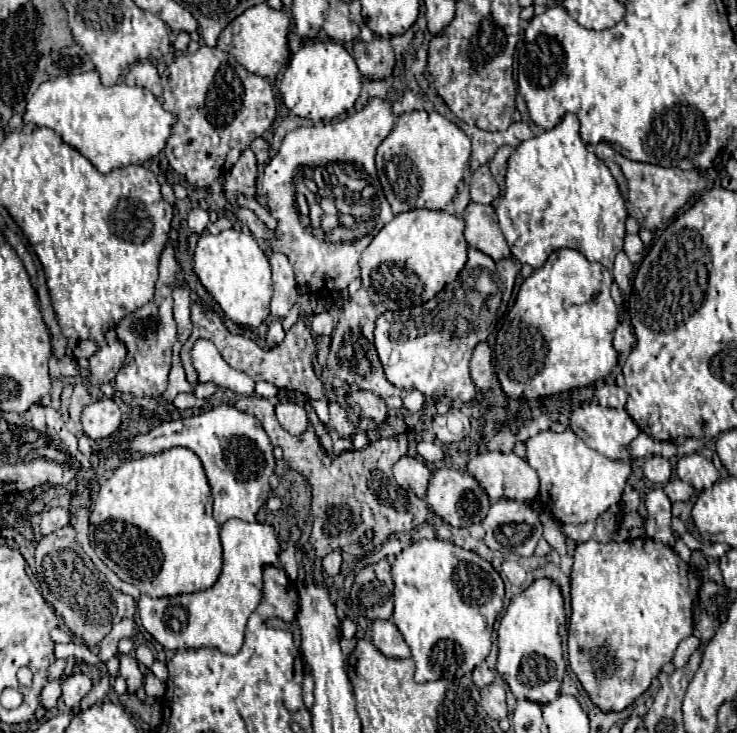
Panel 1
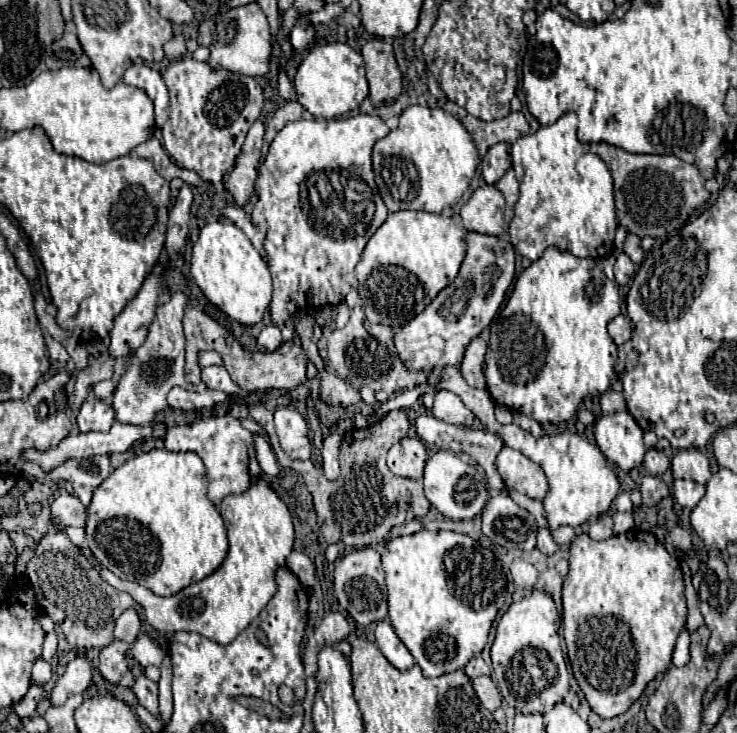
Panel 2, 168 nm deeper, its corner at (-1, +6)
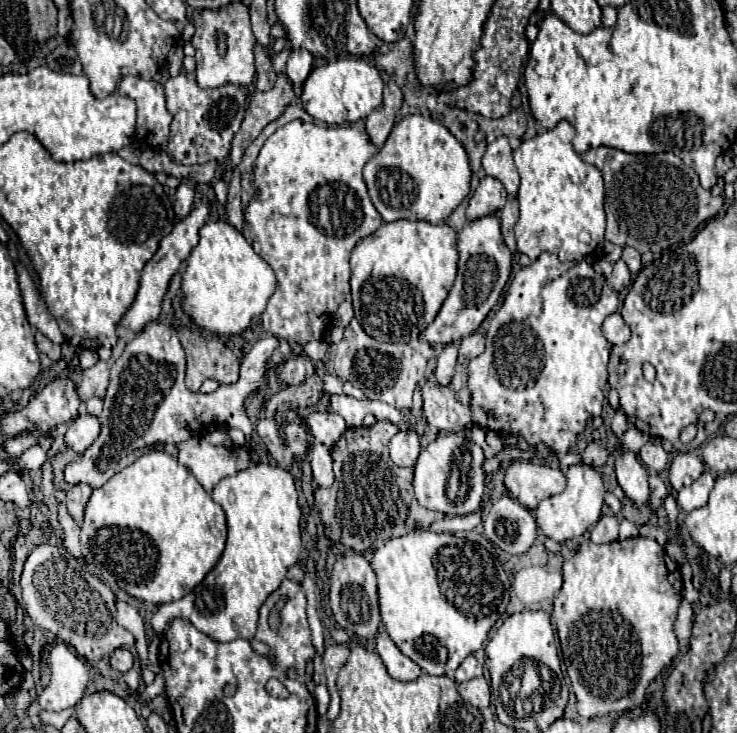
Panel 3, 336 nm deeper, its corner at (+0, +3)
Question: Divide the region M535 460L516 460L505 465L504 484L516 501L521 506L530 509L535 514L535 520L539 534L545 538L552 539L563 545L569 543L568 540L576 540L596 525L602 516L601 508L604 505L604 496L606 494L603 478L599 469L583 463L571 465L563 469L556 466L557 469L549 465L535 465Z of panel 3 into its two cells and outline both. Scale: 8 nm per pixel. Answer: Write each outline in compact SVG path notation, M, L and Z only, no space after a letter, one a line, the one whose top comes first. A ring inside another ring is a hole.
M516 460L505 465L504 484L521 506L534 512L540 501L557 495L566 487L564 469L535 465L535 460Z
M583 463L571 465L564 469L566 487L557 495L540 501L534 510L539 534L563 545L568 540L576 540L596 525L602 516L601 508L604 505L606 494L603 478L599 469Z

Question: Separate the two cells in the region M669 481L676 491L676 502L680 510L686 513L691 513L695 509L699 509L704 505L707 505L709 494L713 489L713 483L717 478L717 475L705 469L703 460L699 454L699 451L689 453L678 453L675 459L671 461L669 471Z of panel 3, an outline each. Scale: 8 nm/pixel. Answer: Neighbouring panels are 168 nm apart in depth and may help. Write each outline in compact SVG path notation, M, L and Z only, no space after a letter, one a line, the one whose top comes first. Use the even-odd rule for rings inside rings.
M699 451L678 453L671 461L669 481L674 491L678 492L688 483L695 482L703 474L705 466Z
M705 469L695 482L683 486L675 495L679 509L689 514L707 505L716 478L717 475Z

